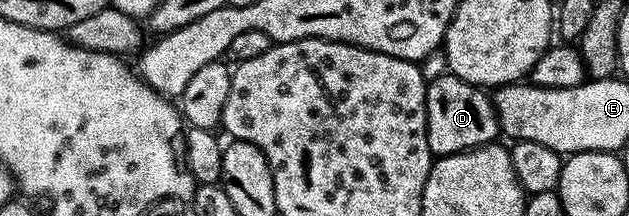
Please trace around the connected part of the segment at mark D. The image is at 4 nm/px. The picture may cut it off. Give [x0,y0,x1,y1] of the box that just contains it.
[427,72,500,155]

